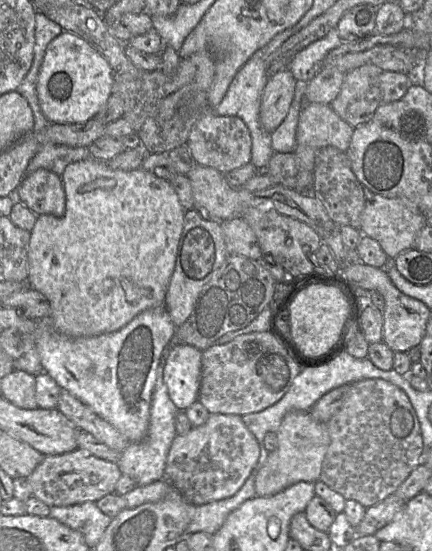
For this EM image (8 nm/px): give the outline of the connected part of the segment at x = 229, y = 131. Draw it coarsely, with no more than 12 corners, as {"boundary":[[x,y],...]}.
{"boundary":[[207,109],[187,145],[222,174],[251,163],[248,127]]}

